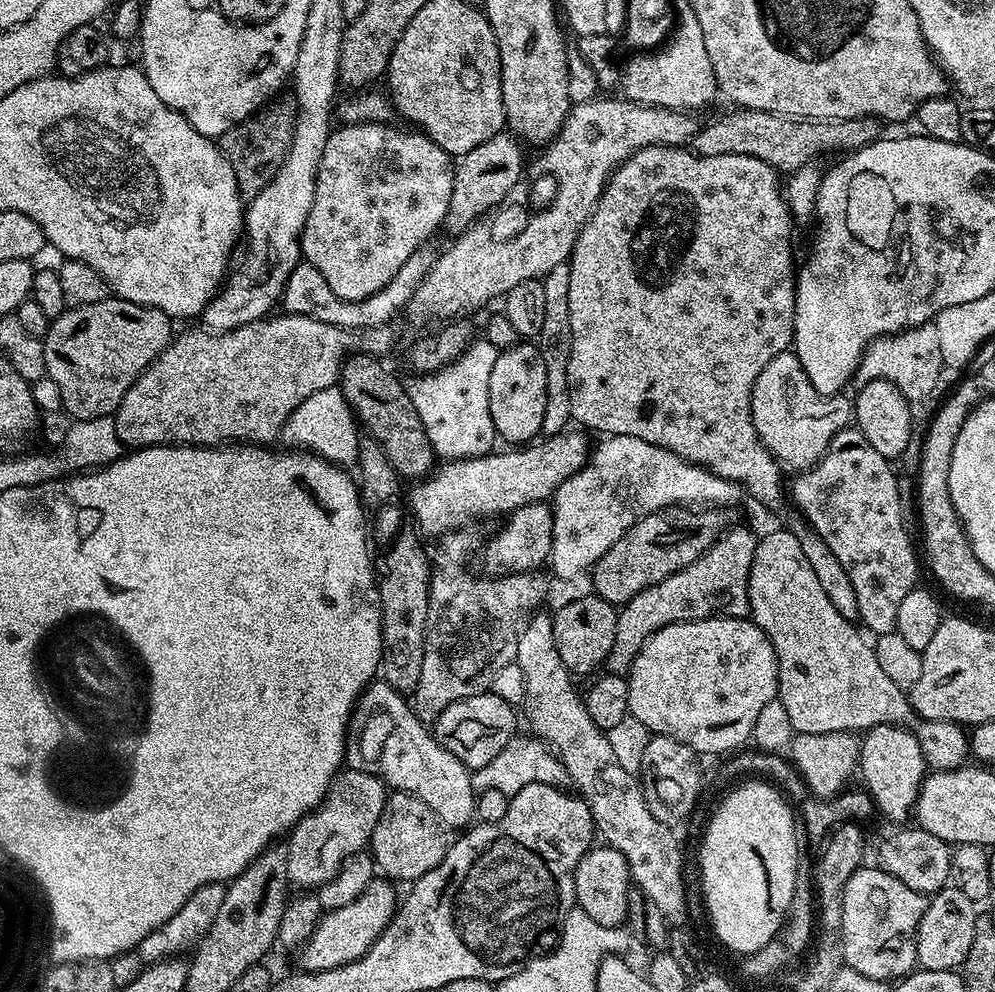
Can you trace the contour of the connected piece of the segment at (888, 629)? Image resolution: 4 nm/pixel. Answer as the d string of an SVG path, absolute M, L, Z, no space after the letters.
M845 430L832 440L831 451L815 466L807 469L804 480L808 485L800 502L805 512L807 523L816 529L820 537L834 550L834 556L846 570L854 586L856 601L860 607L859 619L864 620L863 627L869 628L876 636L885 636L896 631L898 610L902 598L917 587L922 572L922 564L916 561L918 544L912 541L912 532L908 529L908 520L904 517L904 500L900 497L900 484L892 473L893 465L878 450L864 442L864 437L856 430Z

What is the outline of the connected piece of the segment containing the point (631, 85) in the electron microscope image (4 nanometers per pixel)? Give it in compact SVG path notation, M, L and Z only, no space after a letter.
M695 12L685 17L683 27L675 35L668 52L648 50L635 59L636 80L625 82L623 95L637 104L673 110L697 110L696 108L706 107L718 96L716 75L708 57L704 31Z

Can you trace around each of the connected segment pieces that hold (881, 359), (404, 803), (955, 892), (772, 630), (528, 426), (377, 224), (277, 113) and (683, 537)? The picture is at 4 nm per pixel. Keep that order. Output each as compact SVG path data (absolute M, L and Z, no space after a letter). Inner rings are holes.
M935 323L919 324L916 328L908 328L894 336L881 336L880 339L873 340L860 360L858 376L864 382L889 380L891 384L898 386L898 390L909 401L917 402L916 400L935 390L936 383L940 380L940 370L945 367L944 351Z
M393 791L387 797L384 812L372 831L370 852L374 857L375 867L379 871L381 868L385 872L381 873L393 881L415 882L422 878L422 874L434 870L434 866L438 866L448 853L450 840L449 837L444 837L444 833L444 824L426 802L410 793Z
M954 884L941 888L931 897L916 933L917 963L923 969L951 971L963 965L976 932L976 908L976 902Z
M791 530L772 532L769 536L761 535L759 537L756 553L750 566L750 578L748 579L748 611L751 619L755 620L756 625L768 635L776 651L778 678L780 679L778 699L782 702L790 716L793 733L830 734L831 732L850 732L856 734L861 730L867 730L879 724L911 725L910 722L912 716L914 717L914 709L909 693L901 685L895 684L889 675L886 674L886 670L882 670L882 666L878 666L875 647L869 641L867 644L860 637L861 629L859 627L856 629L857 625L853 621L842 618L842 614L838 614L838 610L834 610L830 598L826 598L826 590L822 590L822 582L818 582L818 574L814 574L814 566L810 566L810 562L806 560L806 554L802 552L802 546L798 542L798 538Z
M521 342L513 348L503 349L496 357L494 370L490 370L488 405L496 435L501 441L509 440L512 446L527 445L541 435L539 432L544 428L544 415L550 407L547 396L549 361L532 344L535 343Z
M348 122L345 128L337 127L326 142L326 150L322 154L320 172L316 175L316 197L314 206L310 210L308 225L304 227L304 233L300 235L300 250L303 259L321 271L322 277L326 278L329 289L334 292L342 301L359 301L368 296L372 296L376 291L382 290L391 279L398 274L402 264L406 262L410 254L416 248L429 243L436 231L441 231L444 219L450 206L450 194L454 190L454 171L453 157L448 152L431 140L427 134L419 130L409 130L404 128L391 128L393 125L388 122Z
M273 99L259 112L249 116L247 120L241 120L240 123L232 125L230 130L226 130L223 136L219 137L220 149L232 163L232 168L236 171L236 180L240 183L241 193L245 197L255 196L264 187L265 177L271 178L275 174L292 141L297 107L291 99L280 99ZM260 171L265 172L265 177L262 178L256 173Z
M673 506L644 516L634 526L630 526L626 530L626 534L622 534L622 538L618 538L615 546L594 566L593 591L606 602L623 606L627 600L634 598L634 594L646 590L646 586L654 586L658 582L670 578L670 574L690 566L707 551L711 544L716 543L725 531L726 523L724 524L724 516L720 512L723 511L689 510L684 506Z

